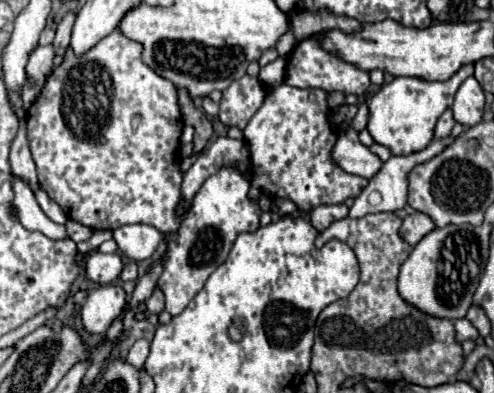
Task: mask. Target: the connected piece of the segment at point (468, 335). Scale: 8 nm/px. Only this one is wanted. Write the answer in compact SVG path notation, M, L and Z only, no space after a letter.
M466 318L456 320L456 322L454 322L454 328L456 328L456 340L458 340L458 342L476 340L476 338L478 338L478 330L476 330Z

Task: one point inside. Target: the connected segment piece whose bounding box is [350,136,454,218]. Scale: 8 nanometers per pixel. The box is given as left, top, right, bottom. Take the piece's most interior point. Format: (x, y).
(388, 190)

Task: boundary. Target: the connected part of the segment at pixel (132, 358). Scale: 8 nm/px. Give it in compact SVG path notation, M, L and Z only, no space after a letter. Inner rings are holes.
M138 340L135 342L132 348L130 348L126 362L128 362L128 364L132 364L134 368L138 368L138 370L140 370L140 368L144 366L144 362L146 362L149 352L150 344L148 344L146 340Z

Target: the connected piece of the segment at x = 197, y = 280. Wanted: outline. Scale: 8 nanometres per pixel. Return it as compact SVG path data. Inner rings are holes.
M220 168L216 174L208 176L200 190L196 192L190 212L182 222L174 240L168 242L162 274L156 286L164 292L166 310L178 316L190 300L204 288L210 274L228 258L228 252L240 232L254 232L260 222L260 206L248 198L250 182L236 168Z

